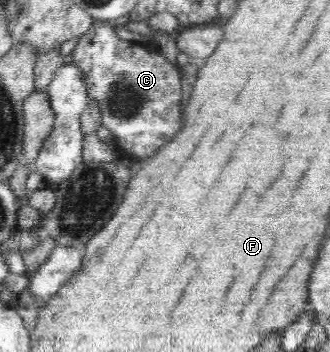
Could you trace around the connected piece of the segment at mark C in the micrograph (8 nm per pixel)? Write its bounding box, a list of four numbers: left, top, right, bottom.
[72,22,181,161]

